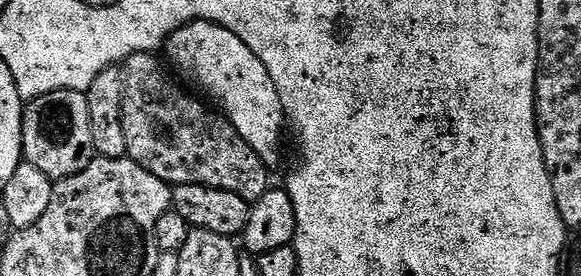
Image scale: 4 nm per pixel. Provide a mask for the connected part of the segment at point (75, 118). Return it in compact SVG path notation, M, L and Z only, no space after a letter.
M78 89L49 91L24 104L23 161L37 167L48 181L54 183L83 171L96 156L86 92Z

